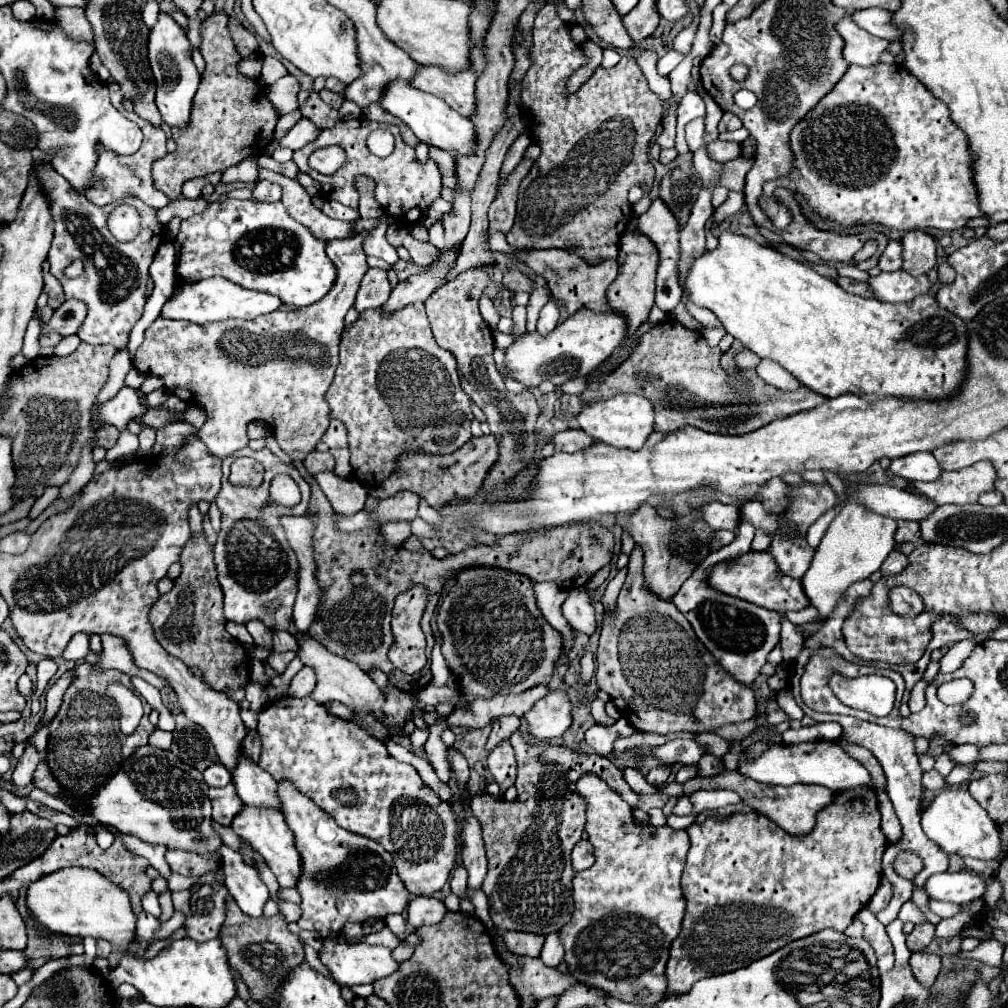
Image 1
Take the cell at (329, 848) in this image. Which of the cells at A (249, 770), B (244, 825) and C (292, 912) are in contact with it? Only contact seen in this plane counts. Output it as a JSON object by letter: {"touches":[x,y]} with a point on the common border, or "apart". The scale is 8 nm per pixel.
{"A":{"touches":[279,797]},"B":{"touches":[295,846]},"C":{"touches":[301,913]}}

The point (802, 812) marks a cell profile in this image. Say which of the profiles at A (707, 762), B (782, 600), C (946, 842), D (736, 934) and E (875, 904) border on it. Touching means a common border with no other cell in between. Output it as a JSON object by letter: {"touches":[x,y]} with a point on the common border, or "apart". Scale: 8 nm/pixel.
{"A":{"touches":[711,776]},"B":"apart","C":"apart","D":{"touches":[786,830]},"E":"apart"}

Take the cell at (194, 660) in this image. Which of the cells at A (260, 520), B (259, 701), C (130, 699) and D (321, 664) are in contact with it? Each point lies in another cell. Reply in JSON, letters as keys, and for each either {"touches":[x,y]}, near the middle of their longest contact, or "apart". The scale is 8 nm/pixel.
{"A":{"touches":[219,584]},"B":{"touches":[244,689]},"C":"apart","D":"apart"}

